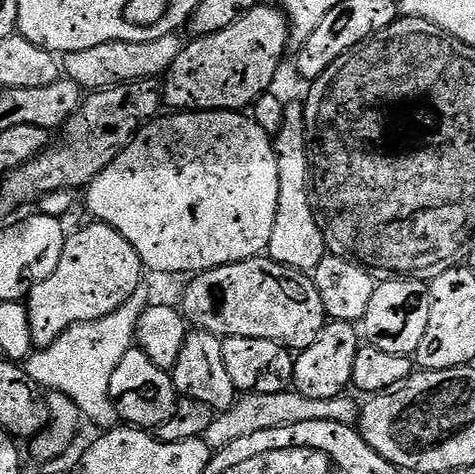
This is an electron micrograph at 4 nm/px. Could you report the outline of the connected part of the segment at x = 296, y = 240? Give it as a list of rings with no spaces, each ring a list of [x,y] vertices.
[[[288,102],[284,106],[285,121],[273,137],[277,157],[277,221],[273,225],[273,237],[269,237],[266,254],[273,261],[298,271],[314,272],[315,266],[328,254],[319,223],[315,220],[313,202],[313,176],[311,156],[307,141],[307,126],[303,116],[303,103]]]

